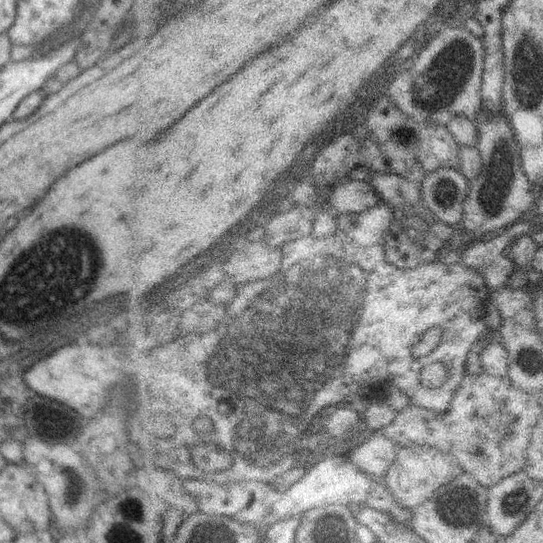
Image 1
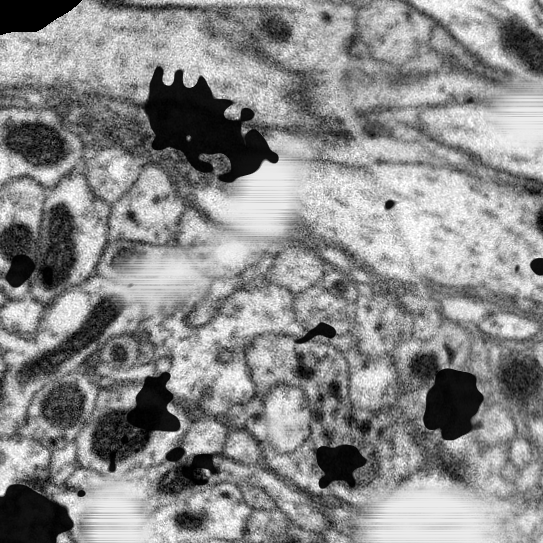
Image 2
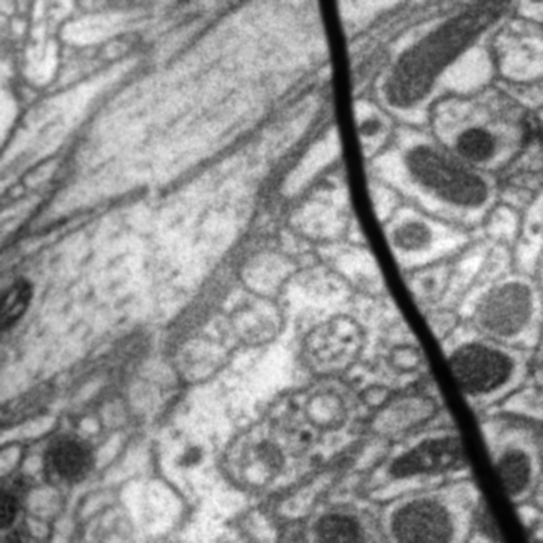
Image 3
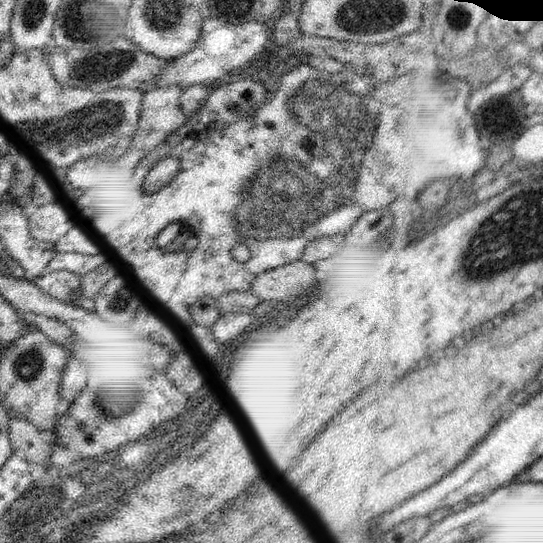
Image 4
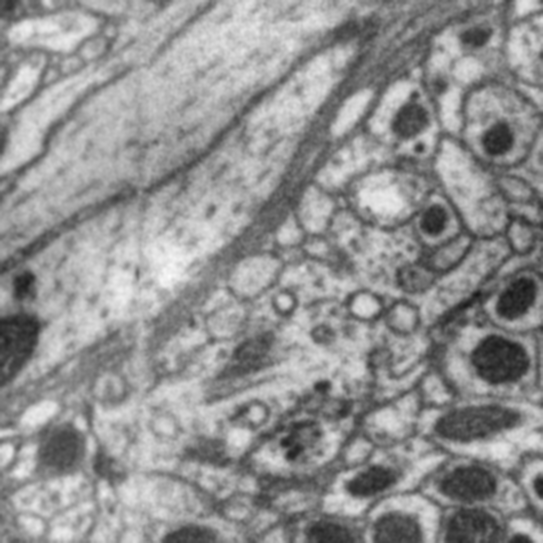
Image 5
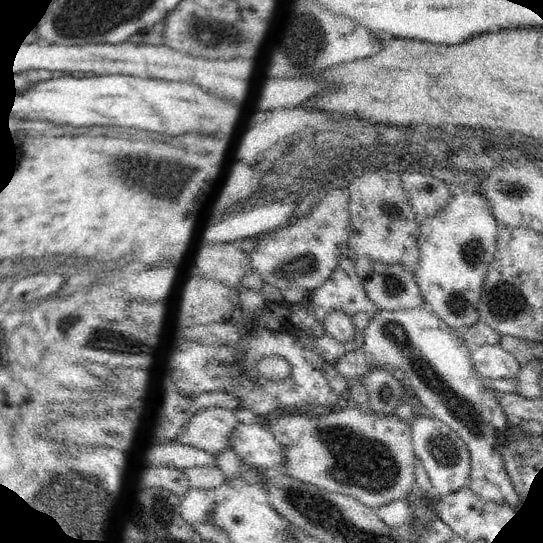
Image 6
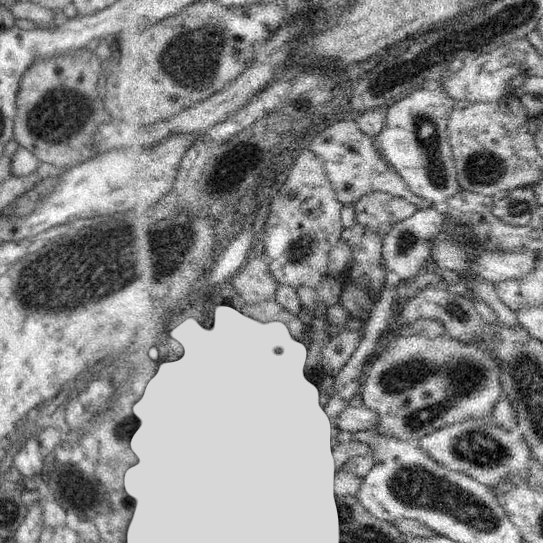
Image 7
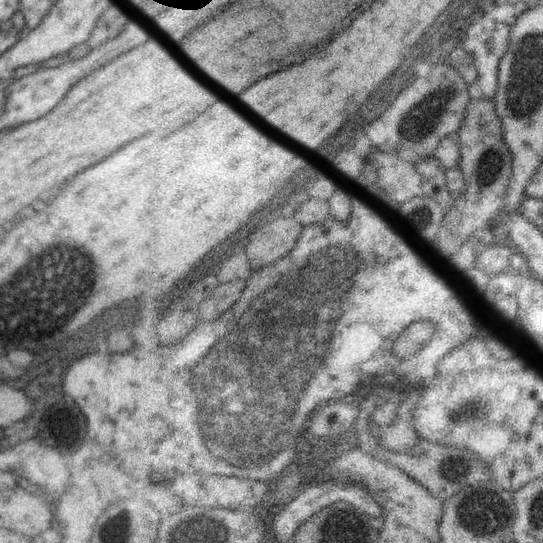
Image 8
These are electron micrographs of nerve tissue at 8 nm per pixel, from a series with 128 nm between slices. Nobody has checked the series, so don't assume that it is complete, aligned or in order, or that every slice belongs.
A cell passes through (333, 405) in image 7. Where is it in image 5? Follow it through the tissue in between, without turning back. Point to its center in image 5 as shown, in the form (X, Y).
(398, 420)

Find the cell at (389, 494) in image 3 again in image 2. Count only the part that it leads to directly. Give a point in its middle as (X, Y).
(219, 513)

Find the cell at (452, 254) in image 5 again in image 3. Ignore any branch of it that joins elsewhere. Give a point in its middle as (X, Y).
(429, 285)

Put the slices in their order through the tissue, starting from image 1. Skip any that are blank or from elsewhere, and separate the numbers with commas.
1, 8, 4, 5, 3, 2, 6, 7

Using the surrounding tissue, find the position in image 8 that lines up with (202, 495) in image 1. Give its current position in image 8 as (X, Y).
(191, 490)

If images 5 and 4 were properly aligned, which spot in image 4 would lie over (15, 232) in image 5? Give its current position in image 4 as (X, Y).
(497, 335)

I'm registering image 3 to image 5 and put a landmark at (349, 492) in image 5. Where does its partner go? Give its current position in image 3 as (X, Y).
(364, 483)

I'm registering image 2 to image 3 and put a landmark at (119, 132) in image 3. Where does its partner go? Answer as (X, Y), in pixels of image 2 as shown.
(377, 87)

